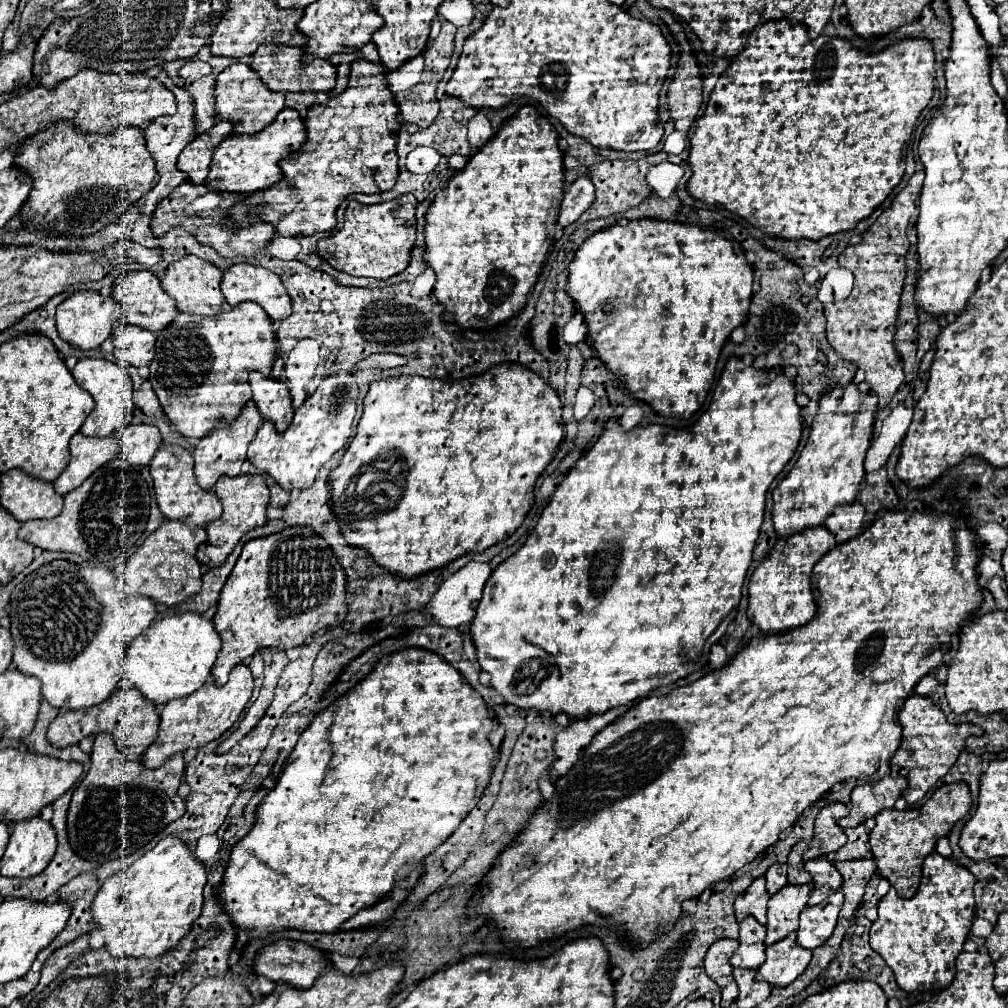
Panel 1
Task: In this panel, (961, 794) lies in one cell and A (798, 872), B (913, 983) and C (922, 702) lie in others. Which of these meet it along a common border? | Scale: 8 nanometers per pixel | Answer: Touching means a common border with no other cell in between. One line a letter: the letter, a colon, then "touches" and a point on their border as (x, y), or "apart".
A: apart
B: touches (919, 883)
C: touches (927, 795)

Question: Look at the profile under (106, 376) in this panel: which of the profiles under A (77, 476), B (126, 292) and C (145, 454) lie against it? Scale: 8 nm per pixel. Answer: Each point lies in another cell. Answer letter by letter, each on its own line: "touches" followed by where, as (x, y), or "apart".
A: touches (94, 436)
B: apart
C: touches (120, 428)

